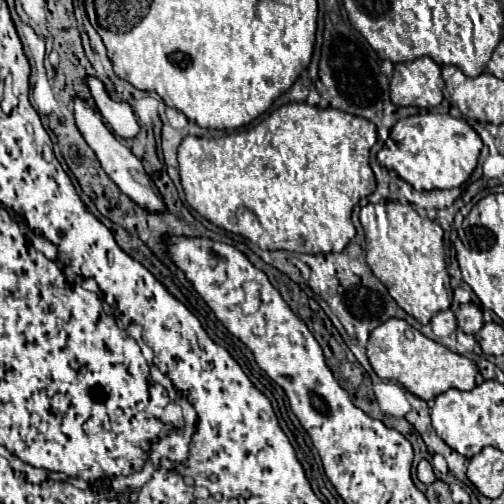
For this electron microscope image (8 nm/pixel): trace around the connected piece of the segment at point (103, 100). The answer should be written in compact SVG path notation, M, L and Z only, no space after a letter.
M86 76L84 84L88 86L88 90L96 102L98 112L110 124L110 128L118 130L118 136L122 136L126 140L134 138L138 134L140 126L138 126L138 120L132 112L132 106L128 102L120 102L120 100L110 98L104 82L94 76Z

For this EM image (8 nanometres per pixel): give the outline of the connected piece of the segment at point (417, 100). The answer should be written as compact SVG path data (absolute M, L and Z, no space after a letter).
M424 56L394 66L390 98L398 107L434 108L442 102L442 88L444 80L440 76L440 66Z

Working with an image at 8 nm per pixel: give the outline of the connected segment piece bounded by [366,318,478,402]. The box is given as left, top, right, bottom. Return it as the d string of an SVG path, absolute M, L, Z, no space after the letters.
M390 318L388 322L380 324L370 332L368 340L368 360L372 370L382 378L382 380L394 380L400 382L408 392L422 400L432 400L438 394L456 388L456 390L472 390L476 386L476 364L452 352L450 348L426 338L424 334L418 332L404 320Z

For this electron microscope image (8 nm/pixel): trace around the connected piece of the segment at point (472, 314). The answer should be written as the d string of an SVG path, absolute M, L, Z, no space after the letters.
M464 304L456 310L458 328L464 334L476 334L484 325L483 312L476 304Z

